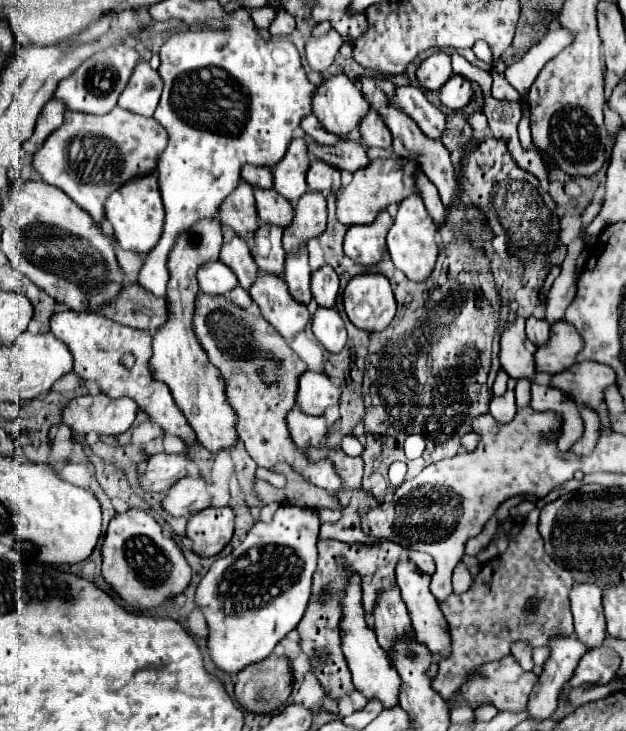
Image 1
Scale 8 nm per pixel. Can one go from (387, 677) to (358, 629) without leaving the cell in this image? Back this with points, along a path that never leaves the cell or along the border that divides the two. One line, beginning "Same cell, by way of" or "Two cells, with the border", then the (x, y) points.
Same cell, by way of (368, 653)

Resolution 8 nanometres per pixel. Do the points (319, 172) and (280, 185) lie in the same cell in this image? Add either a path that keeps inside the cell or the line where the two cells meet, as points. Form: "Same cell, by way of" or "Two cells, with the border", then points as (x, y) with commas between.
Two cells, with the border (308, 189), (306, 173), (309, 171), (313, 158)

